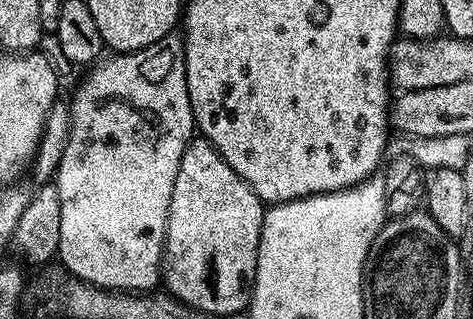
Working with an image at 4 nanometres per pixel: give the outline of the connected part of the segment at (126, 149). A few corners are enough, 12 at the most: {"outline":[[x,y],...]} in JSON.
{"outline":[[180,33],[102,57],[55,175],[59,262],[153,292],[195,137]]}

